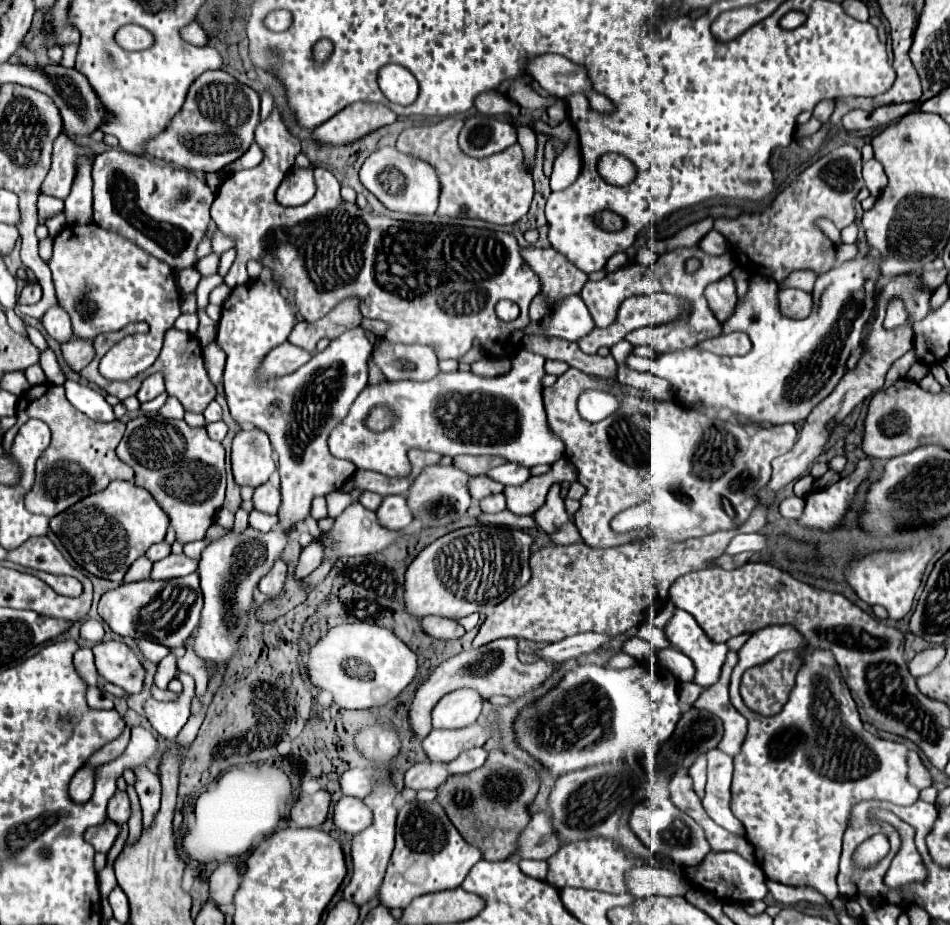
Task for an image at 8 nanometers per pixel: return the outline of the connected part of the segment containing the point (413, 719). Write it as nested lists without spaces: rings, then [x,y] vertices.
[[[500,638],[494,640],[490,644],[484,644],[482,648],[472,648],[466,650],[462,654],[456,654],[452,658],[448,658],[446,662],[442,662],[430,676],[428,680],[416,690],[414,694],[414,702],[408,710],[408,722],[410,722],[410,730],[414,734],[416,740],[424,740],[430,730],[430,712],[436,706],[436,702],[440,700],[440,696],[454,692],[458,688],[474,688],[478,690],[484,698],[494,696],[494,694],[504,694],[510,698],[518,698],[530,690],[534,690],[536,686],[540,686],[554,670],[554,662],[546,662],[546,660],[536,660],[532,664],[522,664],[516,656],[518,650],[518,640],[516,638]]]

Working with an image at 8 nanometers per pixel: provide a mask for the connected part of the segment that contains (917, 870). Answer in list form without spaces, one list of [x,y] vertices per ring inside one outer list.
[[[872,809],[870,814],[873,818],[881,819],[897,828],[902,839],[900,852],[892,860],[884,882],[894,888],[894,886],[904,886],[908,882],[924,880],[926,868],[922,864],[922,858],[920,858],[916,846],[914,846],[914,829],[888,810]]]

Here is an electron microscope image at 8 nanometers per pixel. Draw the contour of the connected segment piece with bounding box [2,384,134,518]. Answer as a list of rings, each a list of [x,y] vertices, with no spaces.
[[[52,384],[32,386],[26,394],[20,396],[16,418],[18,422],[14,424],[14,428],[10,428],[4,434],[2,442],[4,448],[12,444],[18,428],[30,418],[40,418],[52,430],[52,444],[38,458],[34,486],[24,496],[24,504],[30,512],[52,518],[54,514],[60,514],[62,510],[80,502],[82,498],[104,490],[112,480],[134,478],[134,470],[116,456],[116,446],[122,440],[126,426],[120,420],[108,423],[86,420],[86,416],[82,416],[82,412],[78,412],[66,400],[62,386],[52,386]]]

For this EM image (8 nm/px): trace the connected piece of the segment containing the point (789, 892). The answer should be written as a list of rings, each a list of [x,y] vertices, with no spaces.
[[[766,878],[766,888],[768,892],[776,898],[778,904],[796,904],[798,900],[806,900],[806,902],[816,902],[816,904],[824,904],[826,898],[818,892],[814,892],[814,888],[794,888],[794,886],[786,886],[786,884],[778,884],[774,880]]]

